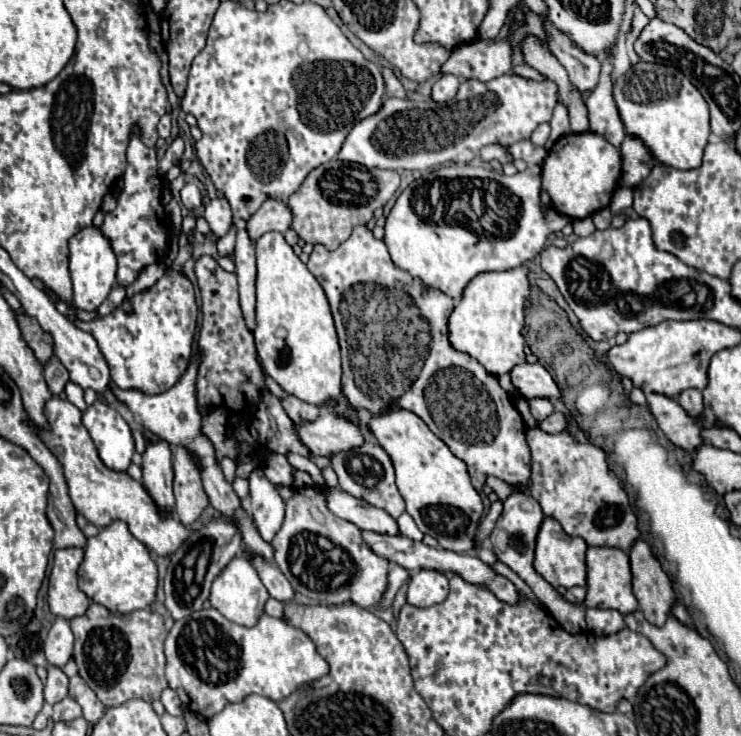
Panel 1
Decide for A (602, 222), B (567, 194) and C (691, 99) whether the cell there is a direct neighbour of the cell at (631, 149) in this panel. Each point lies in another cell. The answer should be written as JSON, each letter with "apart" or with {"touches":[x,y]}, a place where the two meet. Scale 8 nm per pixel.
{"A":"apart","B":{"touches":[621,167]},"C":{"touches":[642,145]}}

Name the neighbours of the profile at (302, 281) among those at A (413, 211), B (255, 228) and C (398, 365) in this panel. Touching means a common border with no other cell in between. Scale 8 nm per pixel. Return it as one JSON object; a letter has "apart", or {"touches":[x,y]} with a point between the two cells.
{"A":"apart","B":{"touches":[268,232]},"C":{"touches":[340,357]}}

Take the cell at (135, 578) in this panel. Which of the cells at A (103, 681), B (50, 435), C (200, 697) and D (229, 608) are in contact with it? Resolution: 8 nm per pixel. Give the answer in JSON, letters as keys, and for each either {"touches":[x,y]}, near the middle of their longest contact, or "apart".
{"A":{"touches":[117,612]},"B":{"touches":[130,533]},"C":"apart","D":"apart"}

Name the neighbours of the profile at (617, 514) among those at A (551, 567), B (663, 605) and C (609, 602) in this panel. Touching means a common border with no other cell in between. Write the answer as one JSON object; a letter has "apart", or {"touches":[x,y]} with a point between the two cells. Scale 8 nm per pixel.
{"A":{"touches":[565,530]},"B":{"touches":[633,544]},"C":{"touches":[608,546]}}

